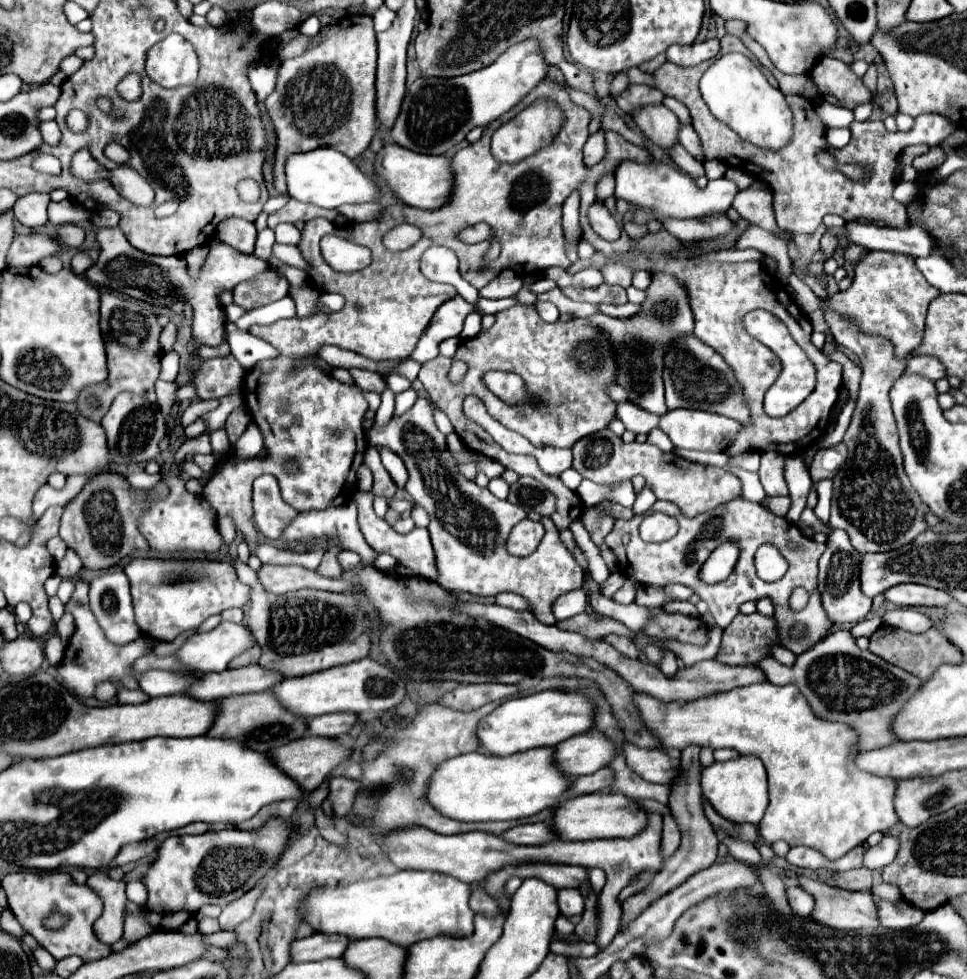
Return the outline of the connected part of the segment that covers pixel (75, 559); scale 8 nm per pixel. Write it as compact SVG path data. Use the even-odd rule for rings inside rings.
M68 549L66 557L56 565L56 573L62 579L76 579L80 569L82 569L82 561L80 561L80 557L72 549Z

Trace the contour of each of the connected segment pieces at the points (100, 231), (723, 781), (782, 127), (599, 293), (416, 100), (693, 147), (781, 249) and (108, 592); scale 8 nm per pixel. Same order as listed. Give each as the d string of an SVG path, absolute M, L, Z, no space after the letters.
M92 227L96 241L100 243L102 251L98 261L84 273L88 281L100 287L110 287L112 291L126 293L134 299L146 301L156 307L172 307L176 301L184 301L194 311L194 323L192 323L192 339L198 345L210 345L218 347L226 341L226 313L220 303L222 291L232 291L238 283L252 281L252 277L268 271L268 263L264 259L258 259L256 255L244 255L236 249L232 249L226 243L214 243L210 245L210 253L200 267L200 273L192 277L188 273L186 257L160 257L160 255L148 255L138 249L134 249L120 227Z
M738 757L734 761L714 763L702 769L702 793L704 799L714 805L714 809L736 823L760 823L764 809L768 805L768 789L766 789L766 771L758 757Z
M728 53L718 57L700 81L700 93L710 111L730 125L742 139L770 149L780 149L792 135L792 113L780 89L772 87L746 55Z
M598 285L594 289L582 289L582 287L566 287L562 289L564 295L572 301L586 301L586 303L612 303L620 305L626 303L626 289L614 287L614 285Z
M530 39L512 45L498 61L476 73L450 79L420 77L410 85L390 137L396 145L404 145L416 153L446 155L466 139L468 131L500 119L546 75L548 65L540 57L538 43Z
M680 125L680 143L686 147L686 151L688 151L694 159L702 161L700 141L698 141L698 135L696 135L696 131L692 129L692 125Z
M750 223L742 235L736 239L732 249L748 249L754 247L760 253L764 253L766 257L772 257L776 261L776 277L782 283L786 283L786 279L792 273L792 261L788 257L788 237L776 235L768 229L762 229L760 225Z
M120 567L104 571L102 577L94 579L90 583L90 609L96 617L96 621L100 623L104 635L108 637L108 641L112 641L116 645L128 645L130 641L136 641L140 637L140 629L136 625L132 599L130 599L130 585Z

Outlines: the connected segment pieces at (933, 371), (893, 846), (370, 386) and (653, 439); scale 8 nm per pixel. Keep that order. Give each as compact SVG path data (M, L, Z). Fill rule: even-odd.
M910 357L904 373L920 373L924 377L930 377L932 381L938 381L944 377L944 367L934 357Z
M884 837L876 847L868 847L864 853L864 867L866 869L882 869L886 867L898 851L898 839L896 837Z
M350 369L350 375L352 375L354 383L358 383L362 389L368 389L368 391L374 391L374 393L382 393L386 389L384 377L380 373L364 371L364 369Z
M652 429L652 431L648 433L648 443L656 445L656 447L658 447L658 449L662 449L664 453L670 453L670 451L674 449L672 441L668 439L668 435L666 435L664 431L660 431L660 429Z

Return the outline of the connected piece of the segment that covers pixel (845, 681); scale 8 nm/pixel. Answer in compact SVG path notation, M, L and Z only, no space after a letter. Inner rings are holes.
M834 629L826 639L802 653L792 667L766 657L756 665L770 683L796 683L808 705L820 719L846 723L858 733L856 749L868 751L894 743L890 719L900 711L906 699L922 685L922 681L900 667L880 659L870 651L860 651L848 629Z

